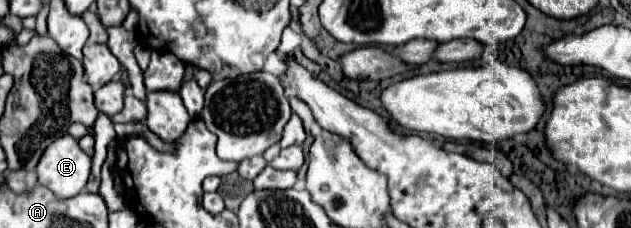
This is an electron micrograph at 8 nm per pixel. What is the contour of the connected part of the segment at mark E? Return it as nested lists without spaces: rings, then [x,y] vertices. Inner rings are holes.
[[[63,134],[45,148],[35,170],[39,184],[49,188],[57,198],[73,198],[87,184],[91,156],[79,148],[73,136]]]

